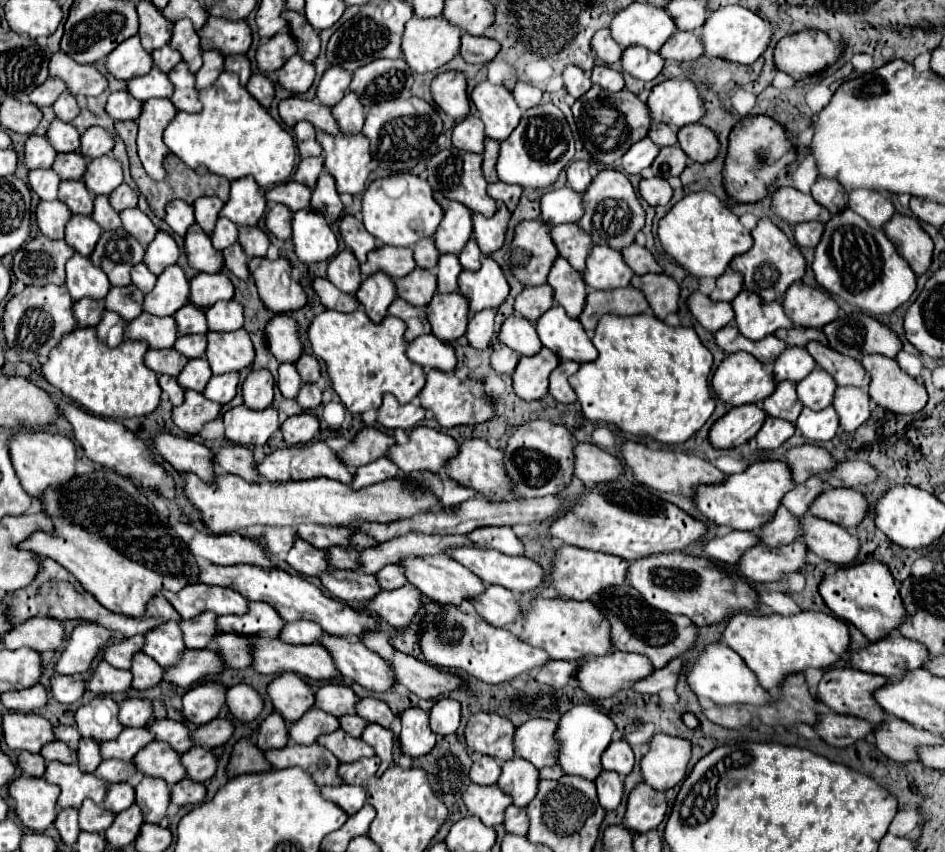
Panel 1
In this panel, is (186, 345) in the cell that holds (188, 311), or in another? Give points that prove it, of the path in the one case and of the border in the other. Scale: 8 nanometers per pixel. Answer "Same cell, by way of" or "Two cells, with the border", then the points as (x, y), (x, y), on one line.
Two cells, with the border (177, 337), (192, 334), (207, 335)

